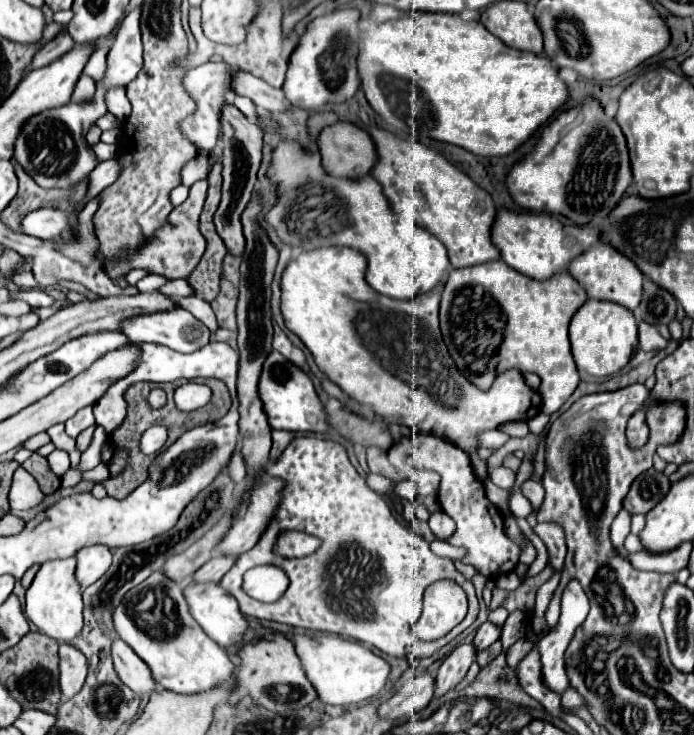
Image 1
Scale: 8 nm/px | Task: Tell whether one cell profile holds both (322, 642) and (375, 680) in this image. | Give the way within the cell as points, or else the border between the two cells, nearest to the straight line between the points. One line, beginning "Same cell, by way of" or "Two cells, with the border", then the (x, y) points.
Same cell, by way of (349, 664)

